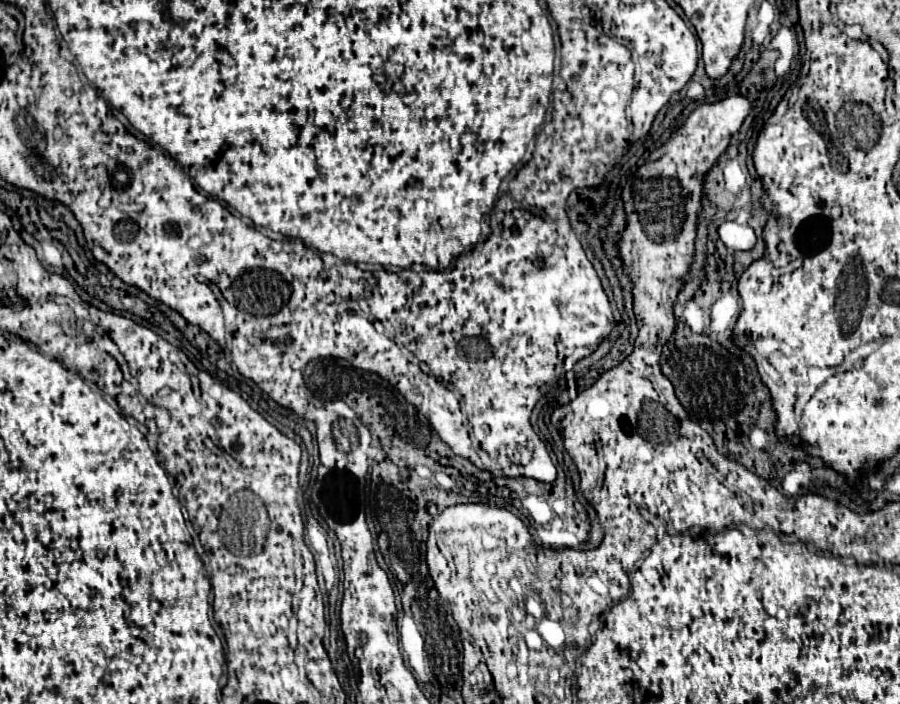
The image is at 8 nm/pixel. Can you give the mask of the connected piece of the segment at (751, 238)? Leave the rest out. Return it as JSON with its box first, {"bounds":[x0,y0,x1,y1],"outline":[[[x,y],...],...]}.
{"bounds":[719,222,755,250],"outline":[[[723,222],[719,228],[719,238],[725,242],[725,246],[733,250],[749,250],[755,246],[755,232],[749,226],[741,226],[737,222]]]}

